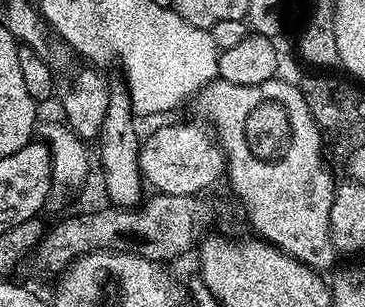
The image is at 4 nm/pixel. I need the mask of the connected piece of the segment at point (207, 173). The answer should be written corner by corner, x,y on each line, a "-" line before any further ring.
167,124
142,141
139,171
144,181
159,194
199,196
225,172
225,157
212,129
203,124

